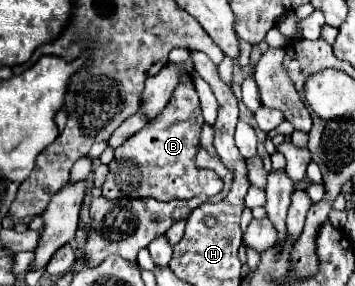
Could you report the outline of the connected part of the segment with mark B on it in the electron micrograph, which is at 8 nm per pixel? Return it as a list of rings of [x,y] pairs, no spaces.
[[[184,76],[176,90],[172,92],[166,108],[146,124],[144,130],[130,136],[128,142],[116,148],[114,160],[108,164],[110,172],[102,186],[108,200],[124,196],[150,196],[156,200],[188,200],[200,194],[214,196],[222,190],[222,178],[212,170],[202,170],[194,166],[194,156],[200,146],[202,110],[192,76]]]

